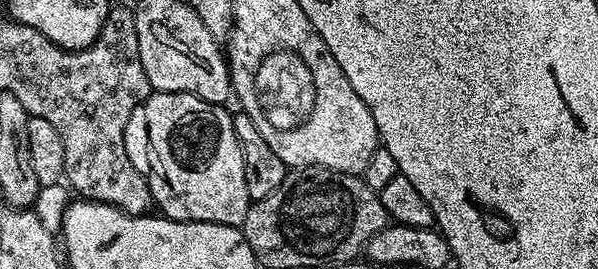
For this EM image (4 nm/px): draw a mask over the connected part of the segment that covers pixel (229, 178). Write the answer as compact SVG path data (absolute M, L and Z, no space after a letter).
M155 91L148 95L144 103L139 103L137 109L133 109L133 113L129 117L129 125L125 129L125 149L129 153L129 161L133 161L133 165L145 177L145 181L149 185L149 193L151 194L154 206L166 218L176 219L182 223L216 223L217 225L229 225L230 227L242 228L245 221L245 213L251 208L252 200L249 197L249 189L245 189L245 161L243 160L243 150L237 141L237 133L235 132L235 121L232 112L222 103L210 103L196 95L189 93L177 93L176 91Z

